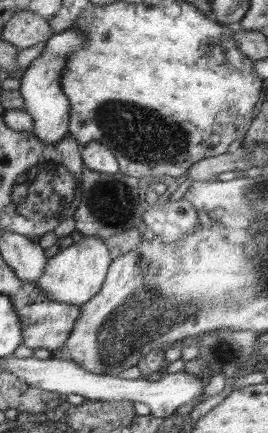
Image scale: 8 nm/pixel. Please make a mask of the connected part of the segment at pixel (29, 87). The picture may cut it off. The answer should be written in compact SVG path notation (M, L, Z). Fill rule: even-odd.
M71 28L60 34L54 34L47 40L43 54L32 62L29 70L24 72L20 80L20 95L24 102L24 111L30 114L34 121L34 136L39 137L46 144L57 144L69 134L69 117L71 116L71 102L65 96L61 84L62 73L68 57L78 48L85 47L85 33L72 31Z

